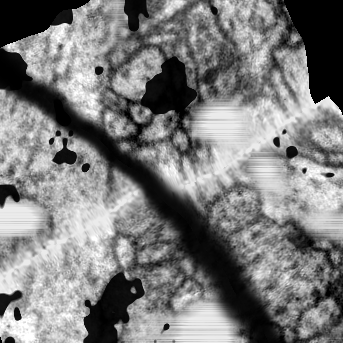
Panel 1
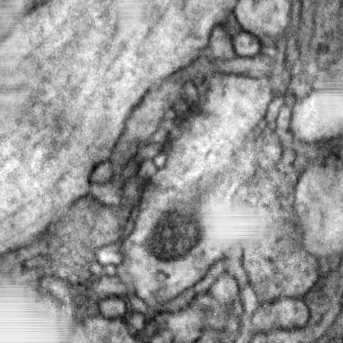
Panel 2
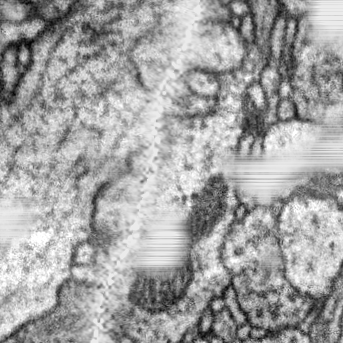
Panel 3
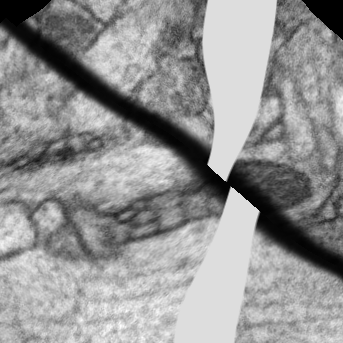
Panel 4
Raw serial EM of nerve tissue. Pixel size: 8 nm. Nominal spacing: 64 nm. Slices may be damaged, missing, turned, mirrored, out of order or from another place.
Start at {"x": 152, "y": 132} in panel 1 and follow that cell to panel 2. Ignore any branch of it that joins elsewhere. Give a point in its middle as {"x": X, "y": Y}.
{"x": 258, "y": 66}

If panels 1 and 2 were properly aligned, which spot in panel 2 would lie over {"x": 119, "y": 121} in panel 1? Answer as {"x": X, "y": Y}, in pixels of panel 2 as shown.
{"x": 223, "y": 44}

